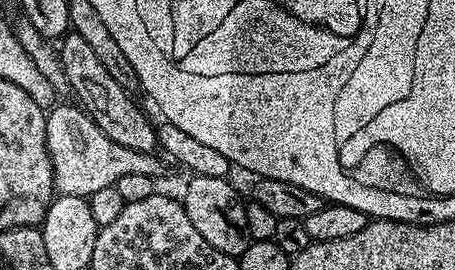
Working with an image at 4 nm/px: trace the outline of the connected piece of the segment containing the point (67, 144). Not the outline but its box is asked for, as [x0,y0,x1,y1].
[45,101,158,197]

